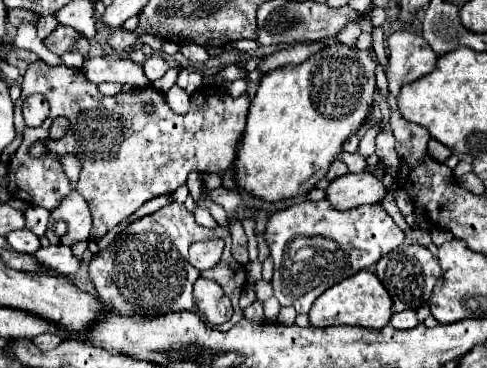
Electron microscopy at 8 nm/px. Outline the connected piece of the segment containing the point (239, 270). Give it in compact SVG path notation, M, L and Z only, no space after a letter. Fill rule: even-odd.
M170 202L162 210L128 224L118 234L116 242L108 246L108 250L102 250L92 258L88 272L90 272L90 280L96 286L98 298L104 304L112 306L112 310L120 310L120 314L156 318L156 316L164 316L180 310L198 312L192 296L192 286L198 278L208 278L222 286L224 294L230 298L234 308L232 318L222 326L222 330L232 328L244 318L242 310L238 308L238 298L248 280L246 280L244 266L238 264L230 254L228 230L220 226L216 230L208 230L200 226L194 220L194 214L188 212L184 204L178 204L178 202ZM216 238L222 238L226 244L222 252L222 260L212 270L204 270L204 272L196 270L188 262L190 244L198 240L216 240Z

